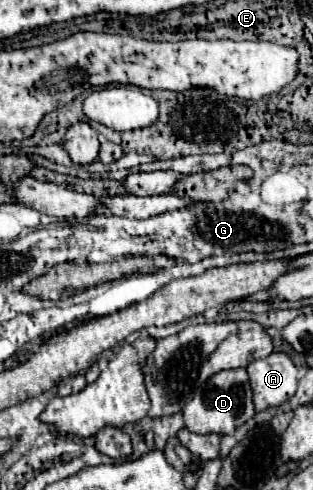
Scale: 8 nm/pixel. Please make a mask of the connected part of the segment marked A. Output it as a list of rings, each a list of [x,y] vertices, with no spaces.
[[[273,352],[267,358],[253,360],[247,366],[255,410],[279,406],[297,390],[297,366],[283,352]]]

